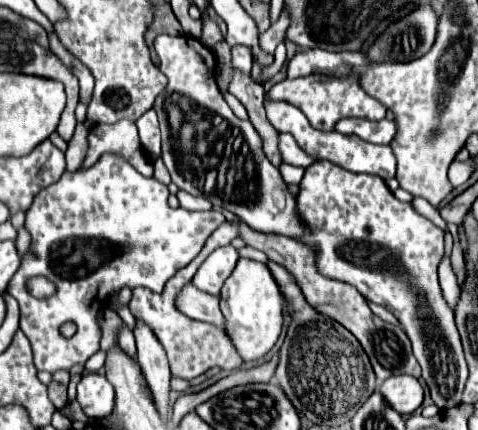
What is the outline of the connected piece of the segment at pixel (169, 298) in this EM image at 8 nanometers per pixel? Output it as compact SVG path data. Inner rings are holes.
M225 222L221 224L207 240L207 244L203 246L203 250L197 254L197 258L187 264L185 268L181 268L169 282L167 282L167 288L163 288L161 294L157 292L151 292L147 288L135 288L133 290L133 298L129 302L129 310L131 314L147 324L151 330L155 330L155 336L157 340L163 344L165 352L167 352L167 358L169 358L169 366L171 366L171 376L177 376L177 378L183 378L183 380L191 380L203 372L207 372L209 368L213 366L219 366L221 370L237 370L243 360L239 358L239 354L235 352L229 336L213 326L213 324L205 324L205 322L199 322L199 320L191 320L187 316L183 316L177 308L175 308L175 298L179 294L179 290L195 276L197 268L201 266L201 262L219 246L227 246L233 238L237 238L239 230L237 230L237 224L235 222Z

